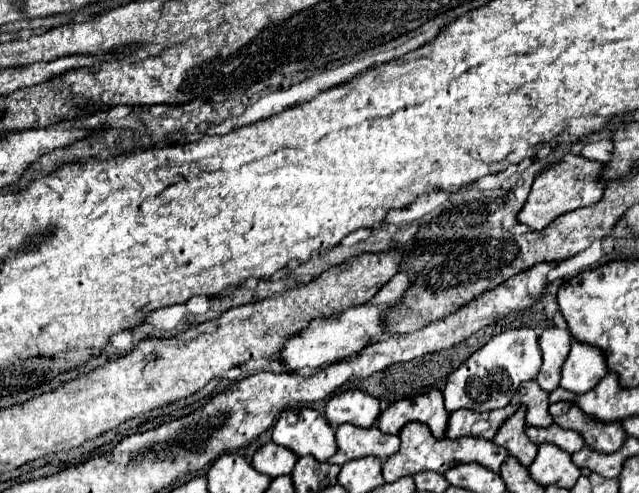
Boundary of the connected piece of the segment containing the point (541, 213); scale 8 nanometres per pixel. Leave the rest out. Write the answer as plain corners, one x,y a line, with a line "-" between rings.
565,154
561,162
557,162
555,166
549,166
537,174
525,206
517,214
517,220
521,224
527,224
533,230
543,230
557,216
577,210
581,206
591,206
591,204
599,202
603,196
603,182
599,178
601,170
603,170
603,164
599,164
599,162
587,160
583,156

